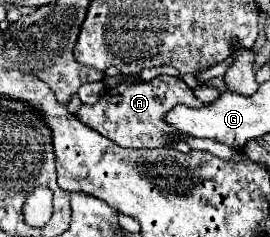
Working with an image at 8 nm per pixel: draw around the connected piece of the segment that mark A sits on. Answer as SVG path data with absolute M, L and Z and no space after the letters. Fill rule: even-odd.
M160 75L152 79L150 83L134 83L134 81L122 81L118 87L108 89L100 97L96 105L82 105L76 113L76 117L88 125L90 129L98 131L100 135L108 137L112 143L120 147L130 147L130 149L158 149L158 147L168 147L174 139L182 135L174 127L168 127L164 123L164 115L176 107L176 105L188 105L188 107L202 107L204 103L196 99L192 89L184 85L182 79Z

